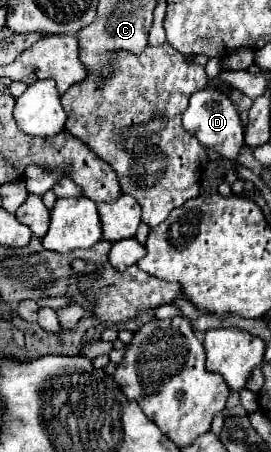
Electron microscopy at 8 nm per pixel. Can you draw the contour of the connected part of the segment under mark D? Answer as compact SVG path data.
M206 87L206 89L194 91L190 95L188 107L182 113L182 125L204 147L218 149L218 153L222 153L226 159L236 159L240 147L244 145L244 127L240 123L240 115L238 115L234 103L228 99L228 95L224 91L218 91L214 87Z

